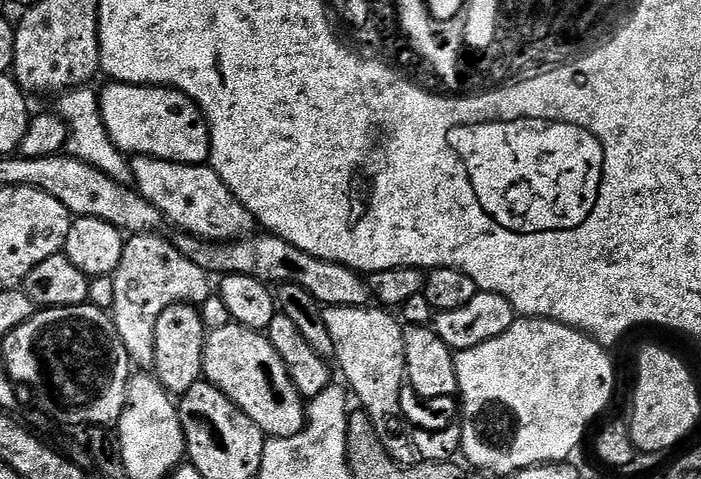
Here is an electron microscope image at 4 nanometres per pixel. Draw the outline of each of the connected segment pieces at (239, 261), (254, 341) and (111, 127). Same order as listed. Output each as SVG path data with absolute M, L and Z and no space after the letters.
M177 231L175 235L174 243L179 252L190 258L190 262L194 262L194 266L203 272L220 272L224 276L252 276L272 286L302 286L302 290L306 290L320 305L330 308L362 308L369 303L370 289L361 273L352 271L345 264L314 258L314 254L306 254L306 250L290 246L290 242L274 234L253 234L222 244L191 236L189 232Z
M231 322L207 333L204 341L204 374L203 379L213 384L222 394L226 394L240 407L252 421L261 428L265 437L293 436L298 434L306 423L306 404L300 391L294 386L288 368L282 362L278 350L269 342L264 332L256 332L253 328L243 328Z
M119 82L105 83L104 92L99 93L100 97L100 117L104 119L104 125L108 131L108 136L112 143L125 154L132 156L153 156L155 160L169 160L175 164L203 164L209 159L212 151L212 133L208 130L208 122L204 119L204 113L200 111L191 98L184 92L178 92L171 86L145 86L142 84L122 84Z

